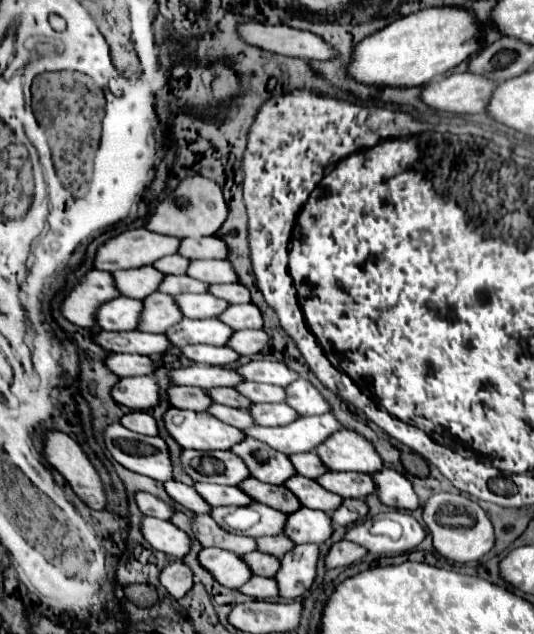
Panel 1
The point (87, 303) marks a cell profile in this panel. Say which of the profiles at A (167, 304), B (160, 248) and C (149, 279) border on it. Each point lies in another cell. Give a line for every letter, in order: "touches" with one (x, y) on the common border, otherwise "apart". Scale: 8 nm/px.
A: apart
B: touches (103, 270)
C: touches (116, 284)

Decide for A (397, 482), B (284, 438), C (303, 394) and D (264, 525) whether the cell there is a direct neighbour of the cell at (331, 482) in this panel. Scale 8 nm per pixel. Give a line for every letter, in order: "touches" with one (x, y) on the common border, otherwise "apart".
A: touches (374, 483)
B: apart
C: apart
D: apart

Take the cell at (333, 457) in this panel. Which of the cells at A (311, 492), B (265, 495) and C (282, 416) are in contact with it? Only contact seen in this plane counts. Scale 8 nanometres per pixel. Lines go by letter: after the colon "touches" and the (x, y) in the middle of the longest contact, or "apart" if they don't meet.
A: apart
B: apart
C: apart

